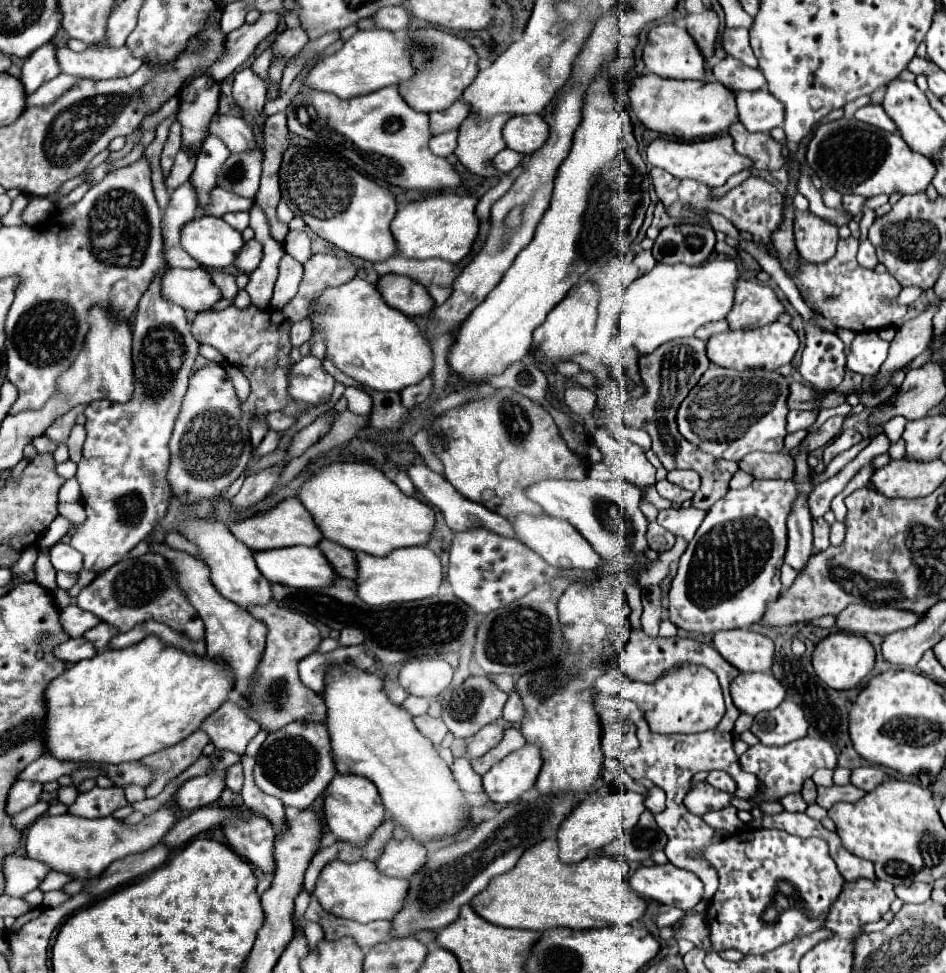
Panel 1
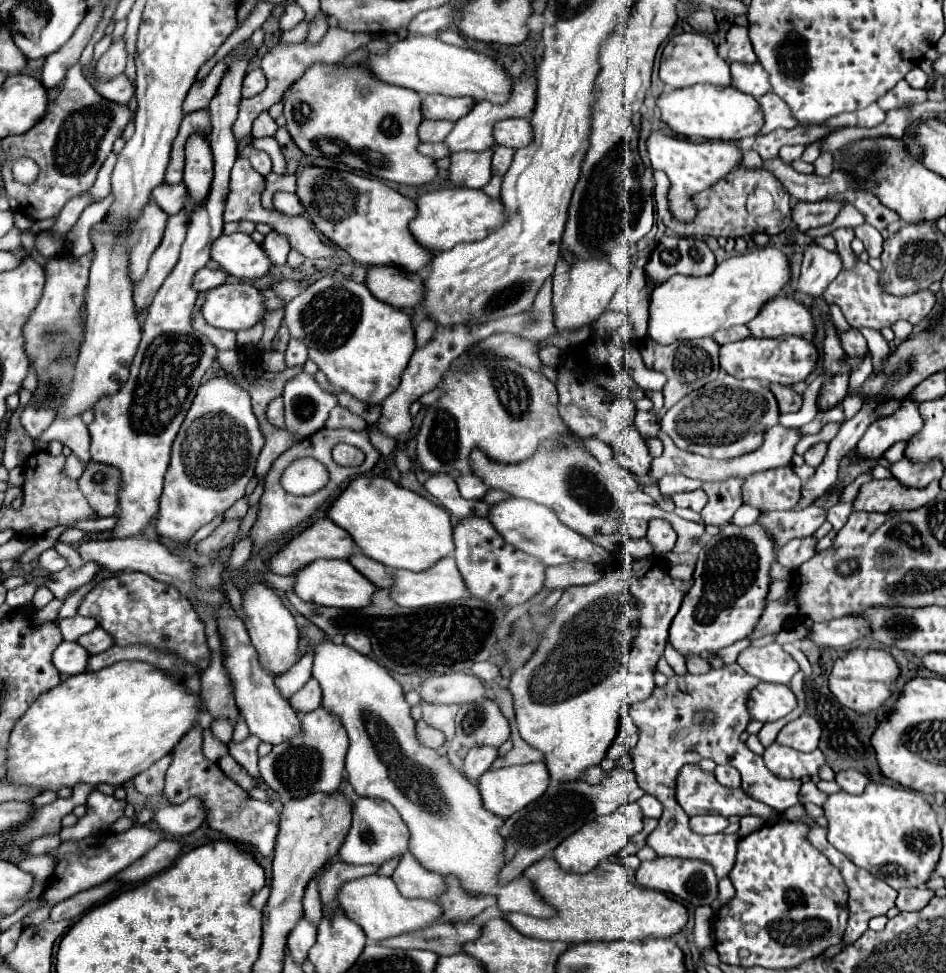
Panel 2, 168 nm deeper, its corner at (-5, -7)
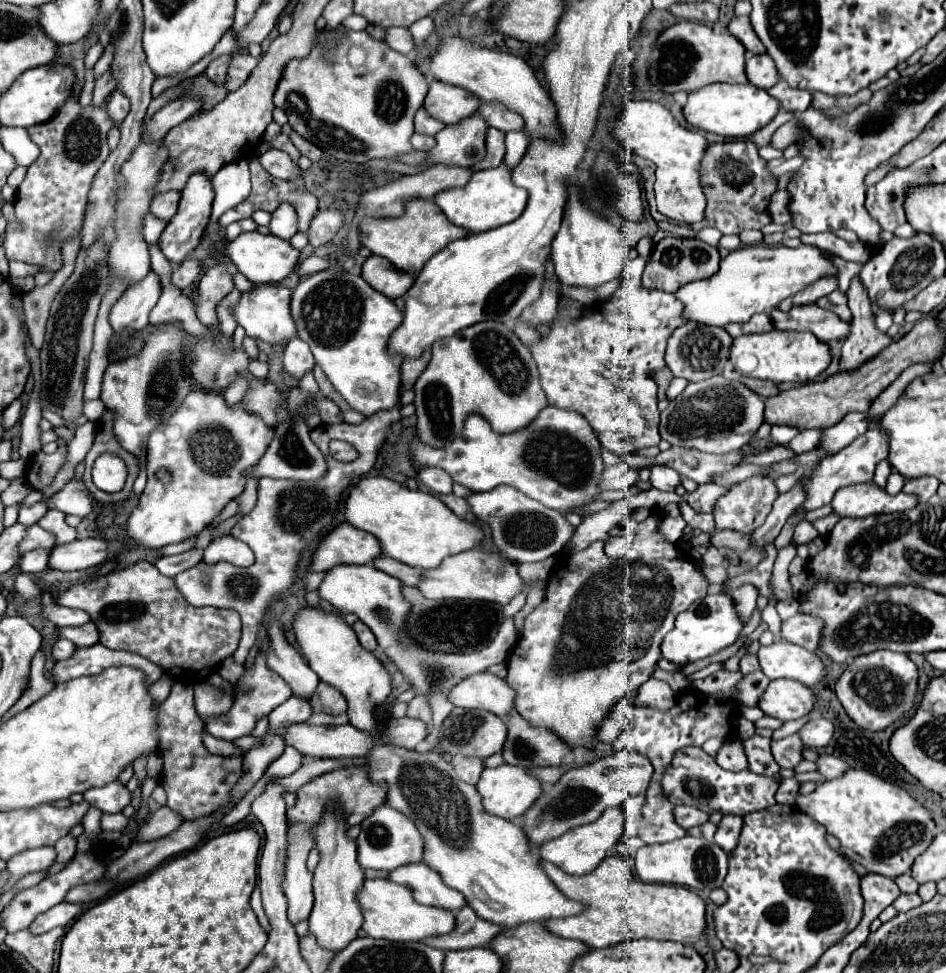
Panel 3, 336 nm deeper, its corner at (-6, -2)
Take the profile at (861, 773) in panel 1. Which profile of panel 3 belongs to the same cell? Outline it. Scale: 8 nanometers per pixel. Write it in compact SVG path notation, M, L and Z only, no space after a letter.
M821 753L815 765L817 765L817 773L821 773L825 779L835 779L845 769L849 769L849 765L845 765L845 761L841 761L839 757L833 757L829 753Z

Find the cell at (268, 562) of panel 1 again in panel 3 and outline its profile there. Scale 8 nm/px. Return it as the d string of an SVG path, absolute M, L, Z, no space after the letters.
M337 565L335 569L329 569L327 577L323 579L319 587L321 599L329 601L335 609L355 613L375 635L377 643L385 649L387 657L397 665L397 669L403 673L405 681L413 687L417 695L427 697L427 703L433 711L433 721L437 725L437 731L445 717L451 713L453 703L449 703L449 693L453 685L463 681L469 675L487 671L487 667L495 663L507 661L515 641L515 625L513 619L505 619L499 627L497 637L481 651L473 653L429 653L429 649L417 645L417 641L411 639L409 631L405 629L405 617L409 617L409 601L405 601L401 593L401 581L395 577L389 577L387 573L375 569L373 565Z

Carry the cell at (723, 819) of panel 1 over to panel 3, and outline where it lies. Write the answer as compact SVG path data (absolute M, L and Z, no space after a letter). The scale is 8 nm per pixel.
M679 805L673 809L673 815L675 815L675 821L677 825L681 825L683 829L689 829L693 825L701 825L709 819L709 815L697 807L685 807L685 805Z

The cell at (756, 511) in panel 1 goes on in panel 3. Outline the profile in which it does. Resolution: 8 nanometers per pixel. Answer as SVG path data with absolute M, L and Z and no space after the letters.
M713 593L707 595L701 601L695 601L687 611L677 615L675 629L665 635L661 643L661 653L667 661L677 663L677 665L687 665L697 659L711 657L719 653L721 649L729 647L731 643L737 641L739 631L743 629L743 623L737 617L737 611L733 609L733 599L727 593Z

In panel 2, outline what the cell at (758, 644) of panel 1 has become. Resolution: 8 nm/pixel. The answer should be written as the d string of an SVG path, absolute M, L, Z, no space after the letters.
M774 642L760 648L748 646L740 652L738 664L744 672L760 678L762 682L774 684L788 684L790 678L800 670L798 662Z

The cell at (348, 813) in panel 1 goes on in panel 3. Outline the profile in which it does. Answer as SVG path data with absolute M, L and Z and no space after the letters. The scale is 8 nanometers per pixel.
M389 805L375 809L375 813L361 823L357 845L359 845L359 863L365 869L393 871L401 865L423 861L421 833L413 825L413 821L409 821L409 817L405 817L403 813L397 813L397 809L389 809Z

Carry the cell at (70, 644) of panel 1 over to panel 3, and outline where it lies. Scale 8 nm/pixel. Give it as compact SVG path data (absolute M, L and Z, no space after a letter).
M57 639L57 641L53 643L53 647L51 647L51 655L53 655L53 659L57 659L57 661L71 657L73 651L75 651L75 645L73 645L71 641L67 641L67 639Z

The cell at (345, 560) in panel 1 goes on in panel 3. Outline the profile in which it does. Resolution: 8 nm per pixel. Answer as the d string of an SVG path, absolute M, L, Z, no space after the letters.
M379 557L373 561L373 565L393 577L397 577L403 585L409 585L409 587L415 587L421 583L421 577L423 577L423 571L421 569L413 569L405 563L399 563L399 561L393 561L391 557Z

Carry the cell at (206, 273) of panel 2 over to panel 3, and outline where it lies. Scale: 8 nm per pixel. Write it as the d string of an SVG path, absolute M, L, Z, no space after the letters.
M185 259L177 269L173 269L171 283L177 289L185 291L185 289L191 287L191 283L195 283L195 279L199 277L199 273L201 273L201 263L195 261L195 259Z

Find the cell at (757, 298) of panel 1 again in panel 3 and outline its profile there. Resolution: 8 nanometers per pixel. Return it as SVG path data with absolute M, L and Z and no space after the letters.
M801 305L791 311L775 309L771 313L775 329L783 331L809 331L819 337L823 343L829 341L843 341L849 335L851 325L841 321L833 311L825 311L813 305Z

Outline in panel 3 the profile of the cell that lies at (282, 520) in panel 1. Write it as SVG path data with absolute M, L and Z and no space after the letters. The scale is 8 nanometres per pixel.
M341 523L317 547L311 569L327 571L335 565L367 565L381 555L381 543L371 533Z

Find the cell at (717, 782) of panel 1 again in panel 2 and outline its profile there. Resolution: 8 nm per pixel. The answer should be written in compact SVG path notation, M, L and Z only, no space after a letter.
M716 766L714 776L716 776L716 780L718 780L720 784L724 784L724 786L728 786L728 788L740 786L740 774L738 774L738 770L732 768L732 766Z

